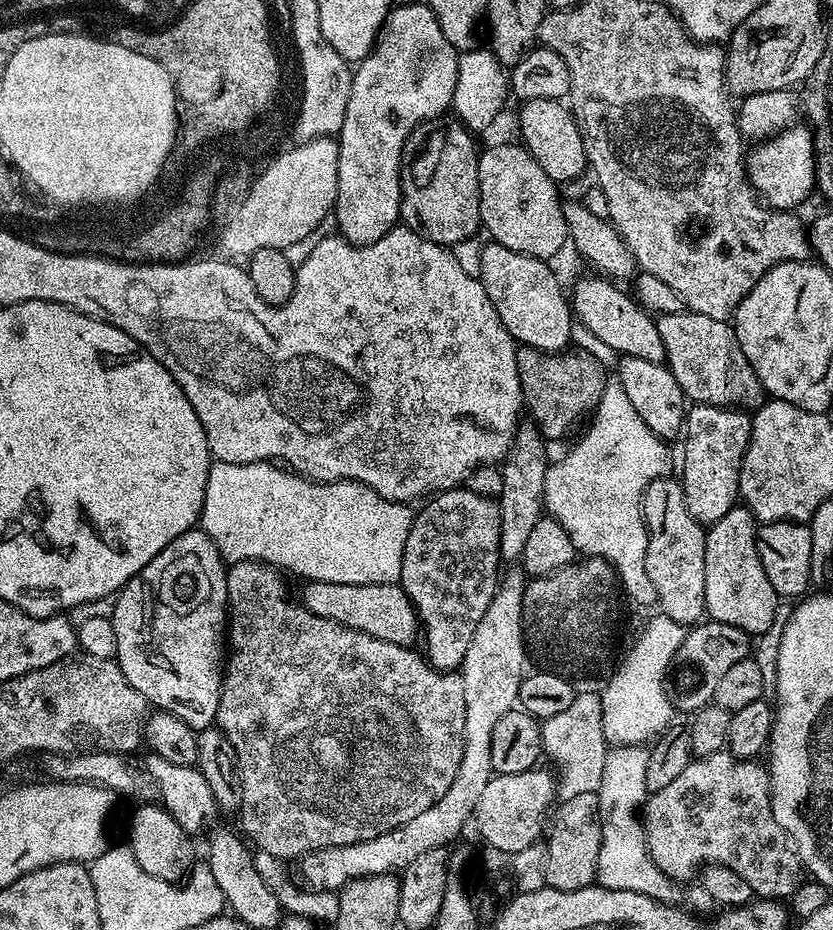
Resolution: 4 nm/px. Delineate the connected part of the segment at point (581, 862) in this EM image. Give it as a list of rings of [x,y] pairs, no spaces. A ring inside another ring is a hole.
[[[578,794],[574,798],[566,798],[562,801],[564,809],[556,820],[548,840],[546,836],[547,856],[545,858],[545,885],[558,890],[582,890],[591,888],[596,884],[596,867],[598,866],[598,850],[600,849],[600,810],[594,796]]]

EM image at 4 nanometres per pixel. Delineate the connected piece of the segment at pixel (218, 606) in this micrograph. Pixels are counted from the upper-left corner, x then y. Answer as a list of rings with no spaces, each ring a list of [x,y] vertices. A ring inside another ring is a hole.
[[[193,530],[174,538],[174,542],[170,542],[170,546],[162,549],[149,564],[142,566],[139,574],[130,578],[127,584],[120,589],[114,600],[116,605],[113,606],[112,612],[110,611],[110,619],[114,626],[114,638],[118,638],[115,661],[119,664],[122,674],[126,674],[126,682],[130,682],[130,686],[134,686],[134,690],[138,690],[138,694],[146,697],[153,709],[169,712],[178,718],[182,718],[182,722],[189,724],[193,730],[211,728],[216,724],[218,702],[220,701],[220,684],[224,681],[226,667],[226,629],[230,623],[228,619],[227,577],[226,561],[221,556],[218,546],[214,546],[212,539],[202,530]]]

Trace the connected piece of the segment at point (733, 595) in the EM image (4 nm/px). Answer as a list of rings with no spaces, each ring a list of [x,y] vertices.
[[[737,506],[718,518],[705,531],[706,538],[706,598],[704,599],[705,613],[711,619],[722,622],[726,626],[738,626],[738,630],[748,633],[749,637],[759,638],[770,629],[775,620],[778,607],[778,597],[774,586],[770,586],[770,578],[766,578],[766,570],[762,570],[762,558],[758,558],[756,549],[756,529],[758,521],[752,516],[752,511],[743,506]]]

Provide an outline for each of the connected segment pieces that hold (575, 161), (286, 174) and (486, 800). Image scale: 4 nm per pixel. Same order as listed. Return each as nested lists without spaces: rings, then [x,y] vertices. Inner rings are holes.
[[[536,98],[525,100],[520,107],[520,136],[523,147],[546,170],[546,174],[552,180],[563,182],[563,180],[576,180],[589,167],[584,149],[584,135],[576,125],[572,116],[572,109],[567,103],[559,100],[547,100]]]
[[[331,136],[305,140],[284,152],[260,177],[251,181],[247,196],[236,205],[220,232],[225,257],[249,258],[263,247],[286,249],[313,235],[336,206],[339,143]]]
[[[544,766],[531,768],[522,774],[506,774],[505,776],[493,775],[490,782],[486,782],[486,790],[478,797],[478,806],[474,817],[474,825],[480,831],[480,836],[487,847],[497,848],[500,853],[513,854],[525,850],[541,839],[540,827],[544,824],[544,815],[548,812],[552,800],[557,795],[557,781],[553,773],[547,772]]]

